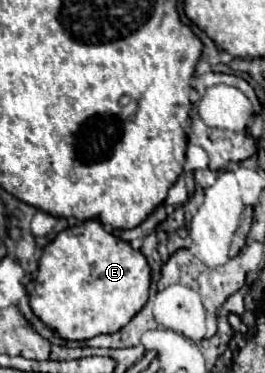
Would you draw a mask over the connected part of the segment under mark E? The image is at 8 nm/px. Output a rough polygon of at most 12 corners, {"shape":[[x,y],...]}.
{"shape":[[87,220],[43,248],[29,306],[63,340],[121,330],[145,256]]}

